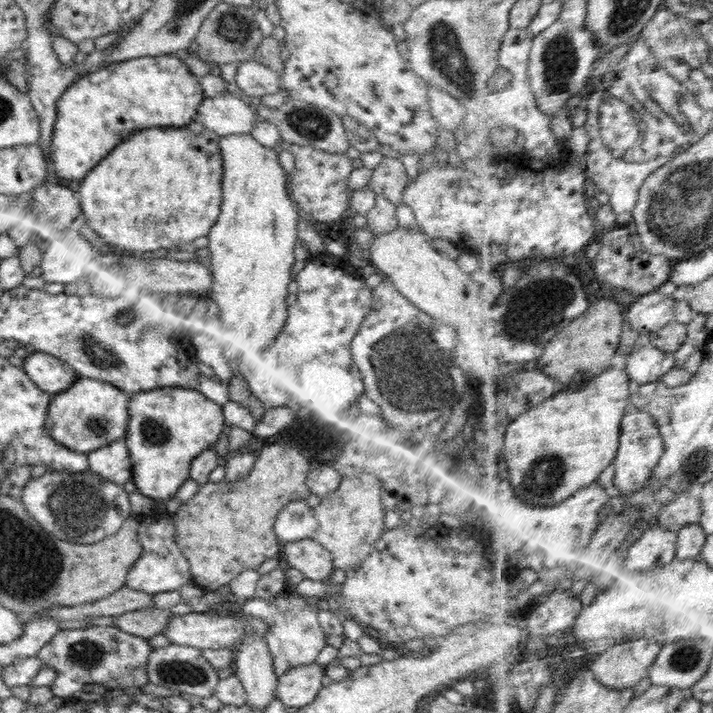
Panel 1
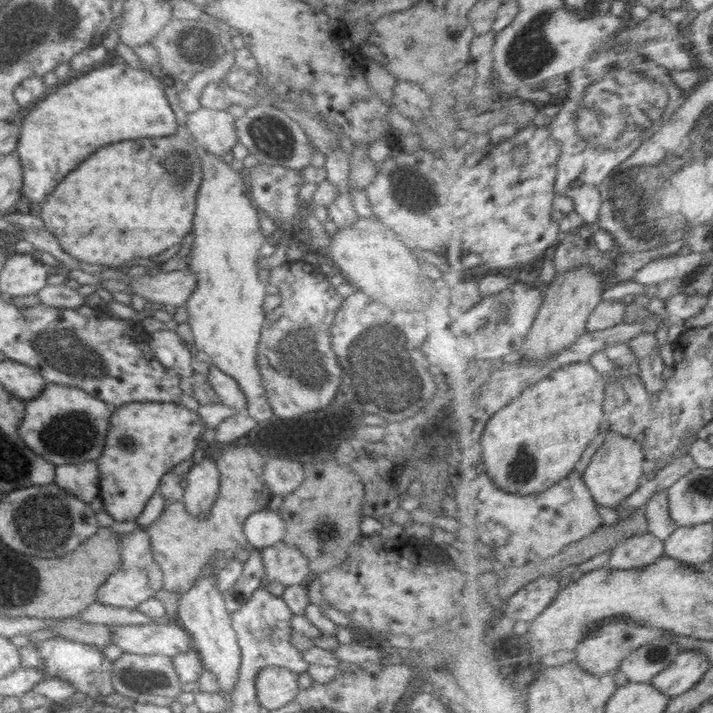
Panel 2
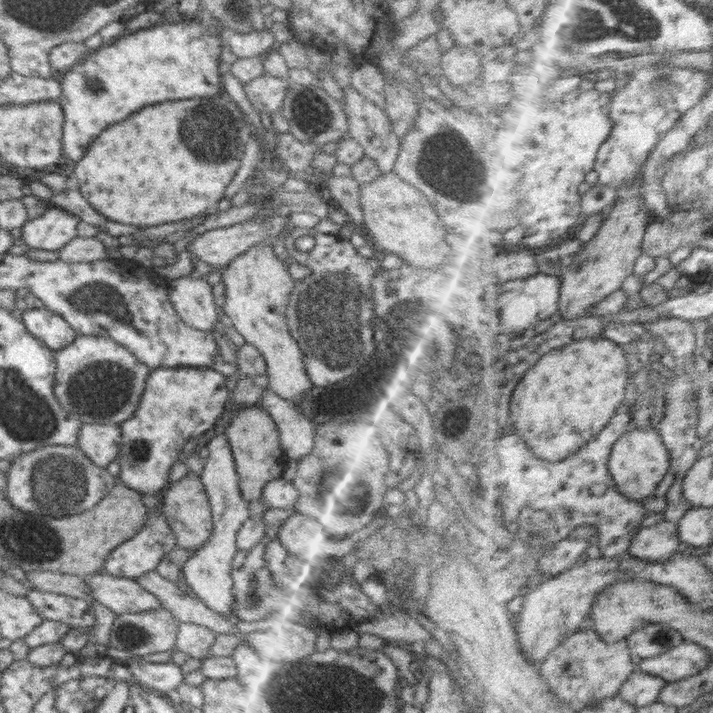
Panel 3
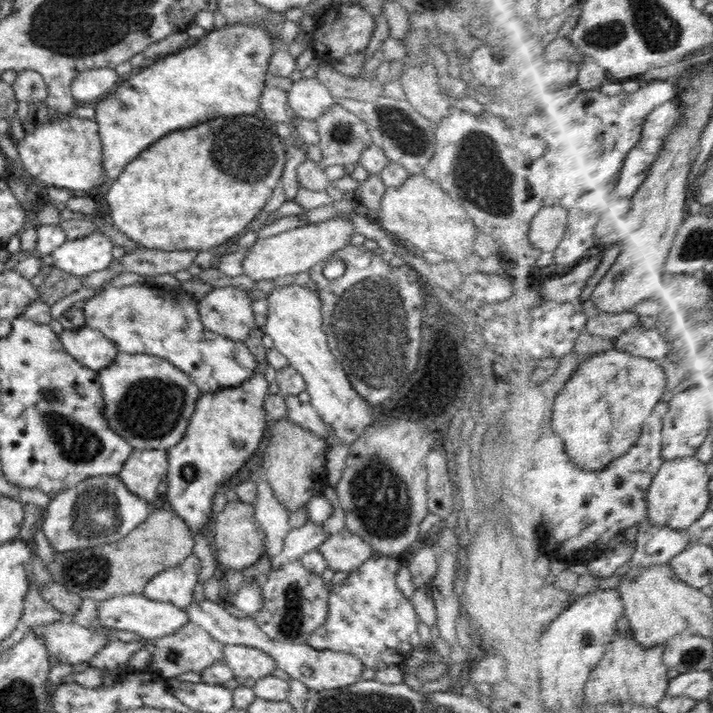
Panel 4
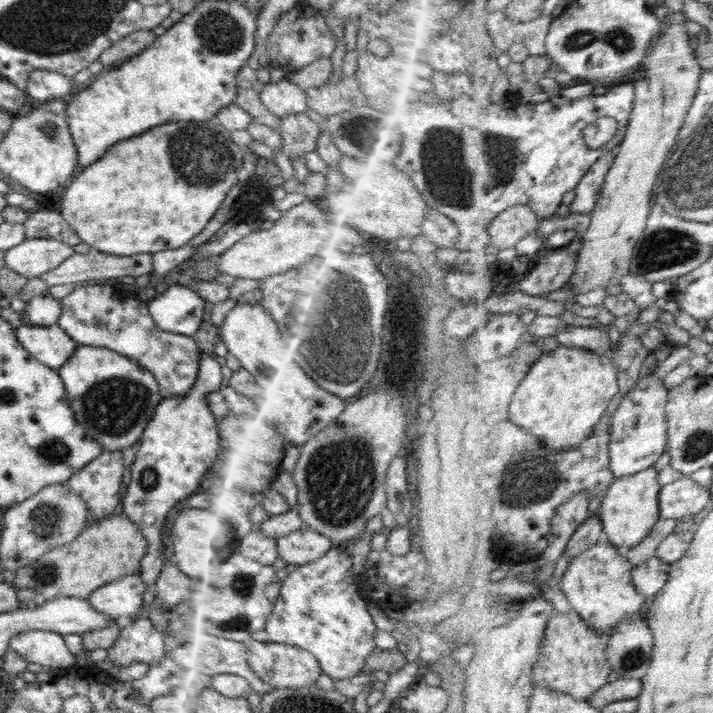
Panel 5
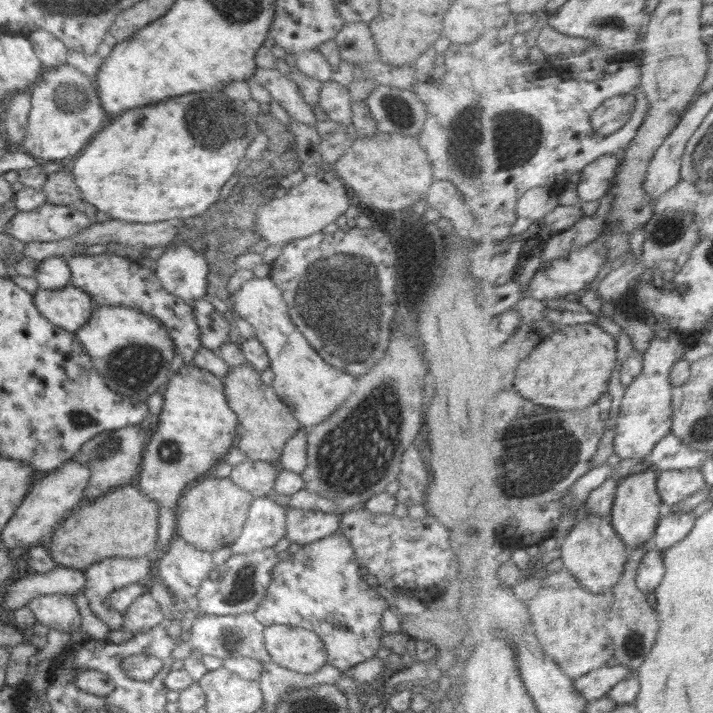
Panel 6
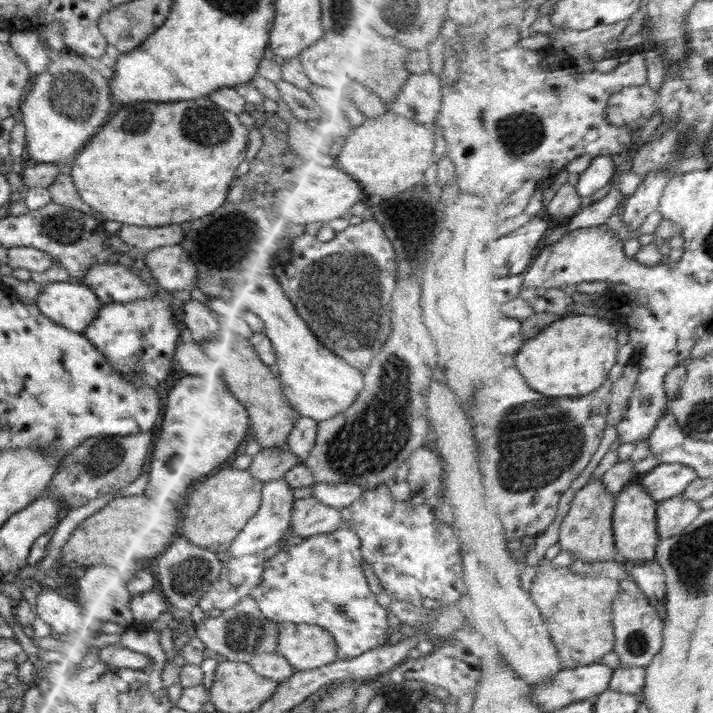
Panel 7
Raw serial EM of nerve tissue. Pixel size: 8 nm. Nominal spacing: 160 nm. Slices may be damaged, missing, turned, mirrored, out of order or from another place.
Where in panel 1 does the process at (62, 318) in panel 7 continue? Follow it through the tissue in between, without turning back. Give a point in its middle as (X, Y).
(52, 374)

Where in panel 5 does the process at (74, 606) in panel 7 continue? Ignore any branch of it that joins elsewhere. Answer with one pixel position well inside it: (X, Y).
(50, 651)

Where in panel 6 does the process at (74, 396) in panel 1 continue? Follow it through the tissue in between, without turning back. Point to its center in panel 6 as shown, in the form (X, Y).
(132, 351)

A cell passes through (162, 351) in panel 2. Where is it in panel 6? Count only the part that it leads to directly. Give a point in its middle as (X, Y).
(184, 273)

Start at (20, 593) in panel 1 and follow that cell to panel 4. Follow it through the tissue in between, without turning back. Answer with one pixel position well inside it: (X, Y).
(164, 542)

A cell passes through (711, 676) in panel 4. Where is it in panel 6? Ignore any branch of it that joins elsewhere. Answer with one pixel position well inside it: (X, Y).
(598, 685)

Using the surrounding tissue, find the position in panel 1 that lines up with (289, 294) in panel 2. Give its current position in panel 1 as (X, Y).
(319, 284)

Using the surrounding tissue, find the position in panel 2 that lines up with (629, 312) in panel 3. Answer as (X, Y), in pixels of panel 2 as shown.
(598, 332)

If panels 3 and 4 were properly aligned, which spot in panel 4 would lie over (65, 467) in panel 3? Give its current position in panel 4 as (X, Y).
(106, 492)

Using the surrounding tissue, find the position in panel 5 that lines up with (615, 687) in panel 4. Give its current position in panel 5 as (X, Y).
(566, 688)

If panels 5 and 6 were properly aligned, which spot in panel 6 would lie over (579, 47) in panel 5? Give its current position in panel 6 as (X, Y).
(589, 31)

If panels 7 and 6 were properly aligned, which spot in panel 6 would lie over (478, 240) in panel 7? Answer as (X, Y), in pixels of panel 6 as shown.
(475, 246)

